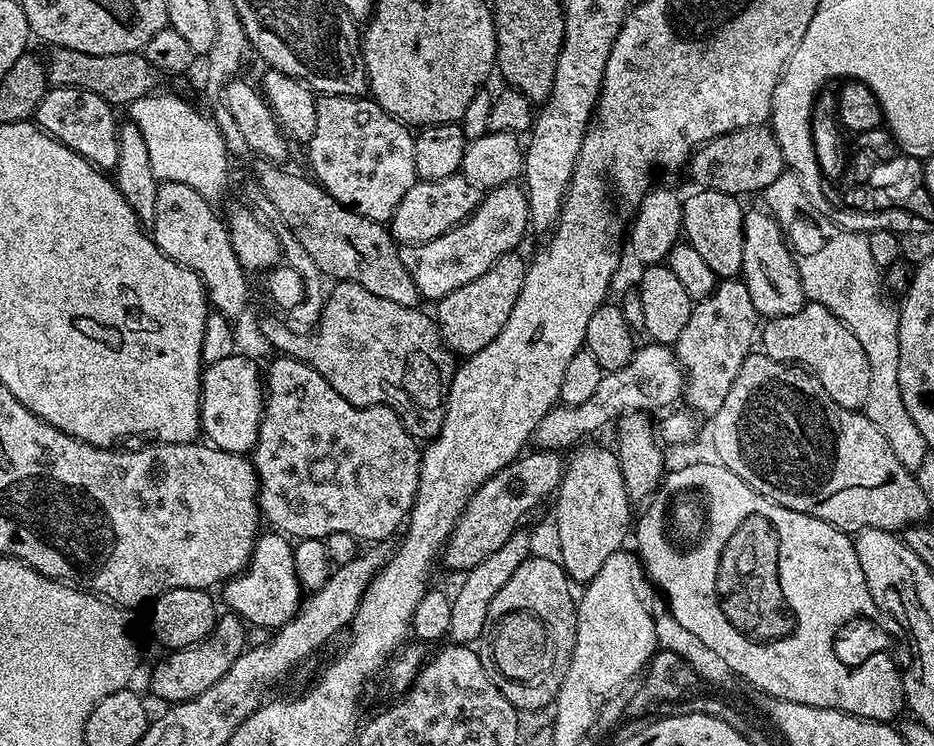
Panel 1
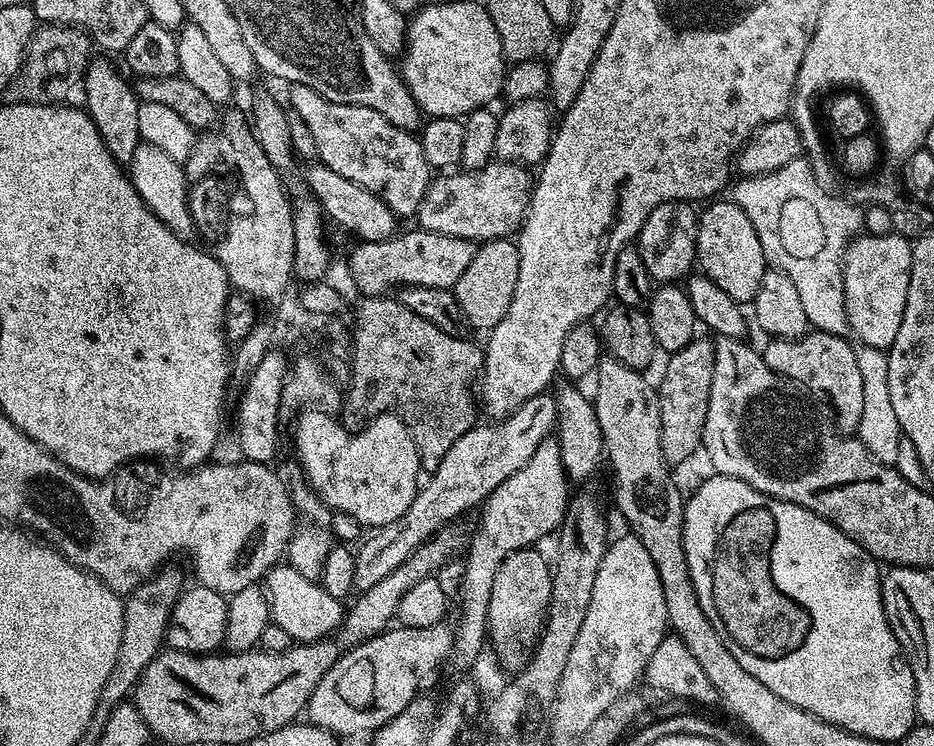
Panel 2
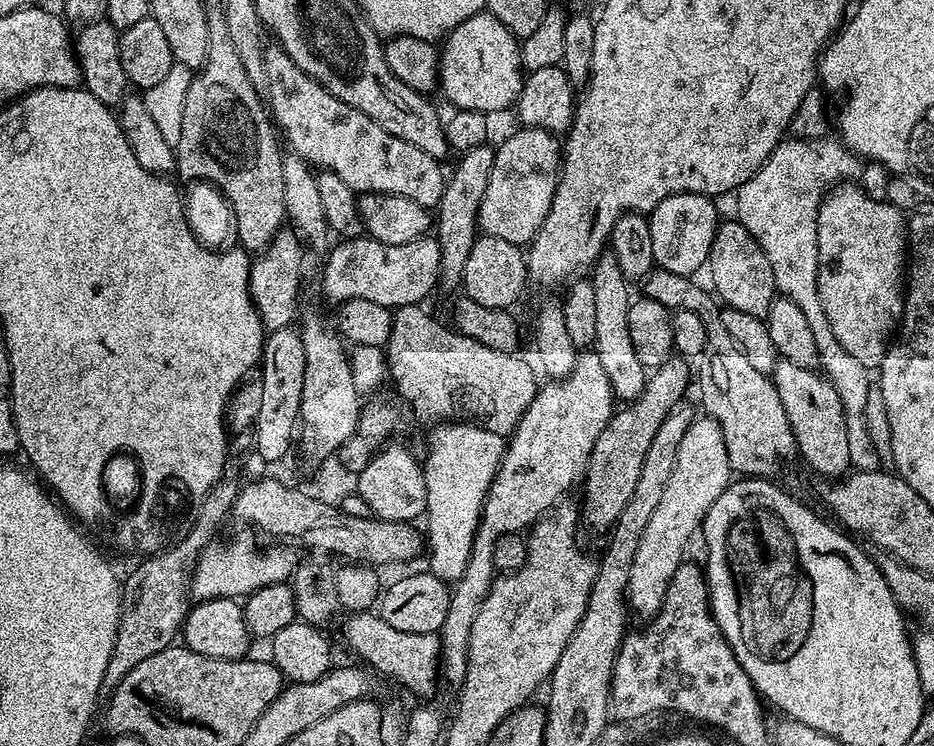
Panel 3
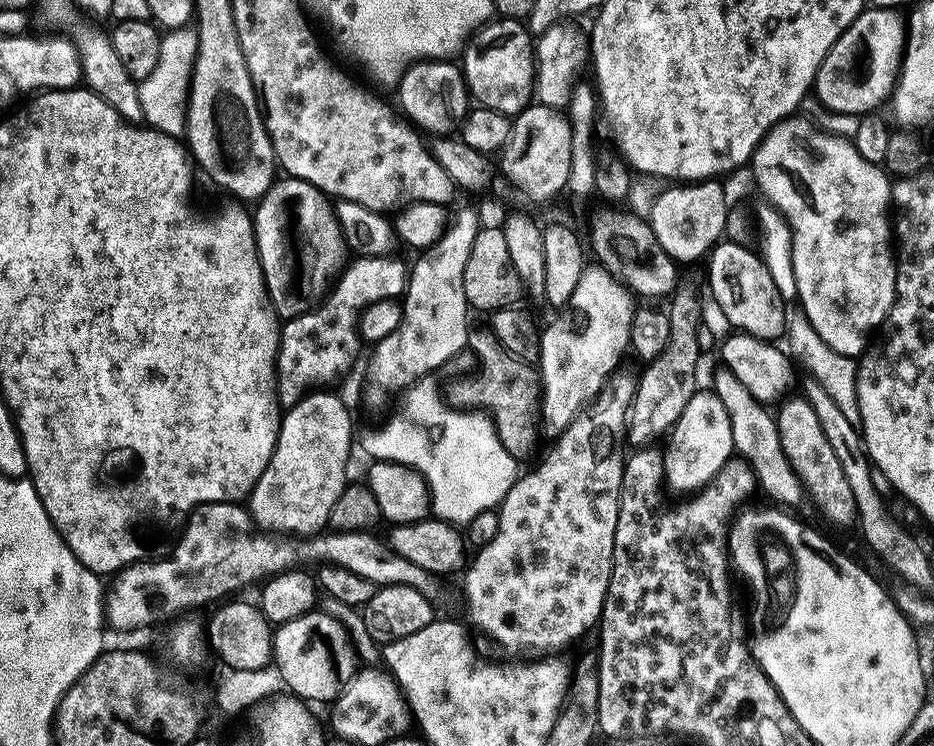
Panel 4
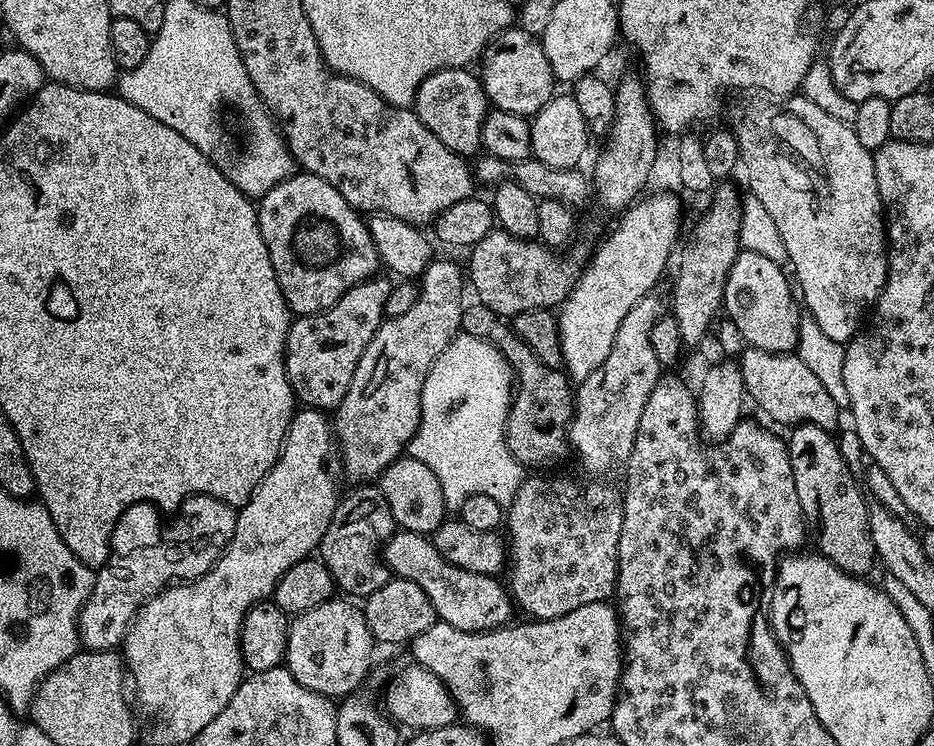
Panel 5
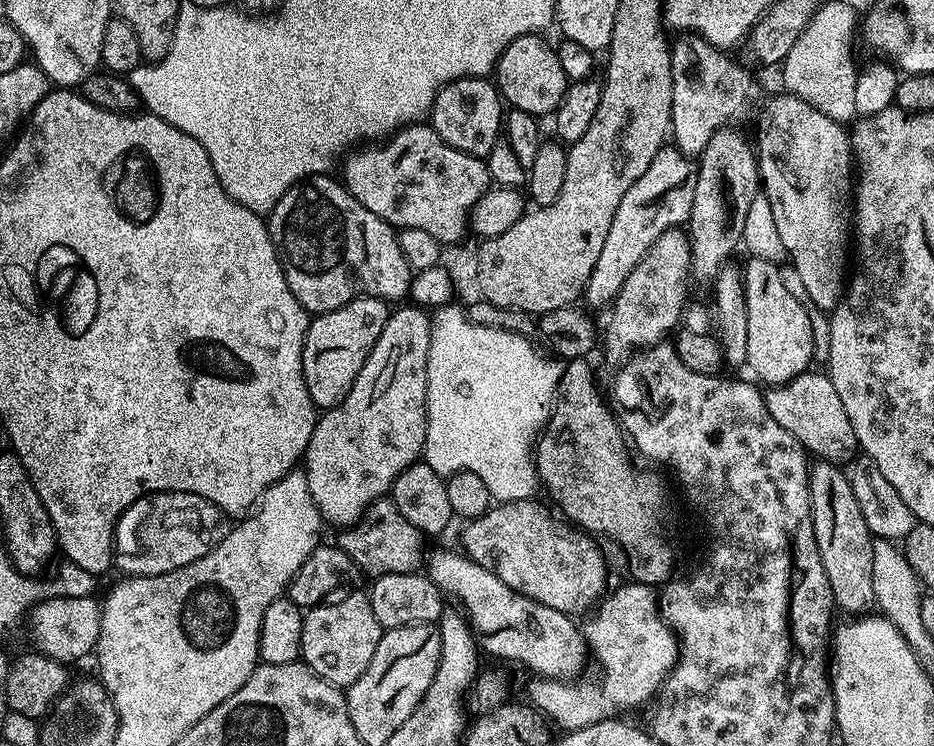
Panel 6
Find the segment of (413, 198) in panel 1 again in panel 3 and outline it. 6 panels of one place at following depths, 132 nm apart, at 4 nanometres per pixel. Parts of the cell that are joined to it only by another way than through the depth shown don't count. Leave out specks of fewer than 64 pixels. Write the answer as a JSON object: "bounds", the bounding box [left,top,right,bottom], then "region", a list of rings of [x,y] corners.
{"bounds":[478,126,562,246],"region":[[[527,126],[517,129],[496,148],[494,170],[490,170],[486,194],[482,194],[478,228],[485,236],[506,238],[511,244],[527,246],[538,234],[552,205],[559,180],[562,144],[546,129]]]}

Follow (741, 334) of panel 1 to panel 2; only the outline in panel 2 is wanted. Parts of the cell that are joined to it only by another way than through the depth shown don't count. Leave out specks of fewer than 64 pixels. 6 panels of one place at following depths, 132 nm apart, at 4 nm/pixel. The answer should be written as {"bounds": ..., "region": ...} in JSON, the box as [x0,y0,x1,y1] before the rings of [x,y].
{"bounds":[658,338,716,466],"region":[[[697,338],[667,357],[668,365],[658,379],[658,391],[662,410],[662,454],[669,466],[677,466],[701,451],[706,410],[710,406],[710,382],[714,382],[715,354],[716,345],[711,339]]]}

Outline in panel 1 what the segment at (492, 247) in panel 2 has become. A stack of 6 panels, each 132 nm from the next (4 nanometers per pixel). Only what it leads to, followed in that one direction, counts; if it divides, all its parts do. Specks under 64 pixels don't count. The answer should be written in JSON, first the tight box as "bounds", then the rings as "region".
{"bounds":[434,251,526,358],"region":[[[519,251],[502,254],[486,274],[474,278],[474,282],[466,282],[466,286],[458,286],[458,290],[450,290],[450,294],[435,301],[434,319],[440,327],[440,338],[457,357],[467,358],[490,346],[490,342],[498,338],[502,326],[506,326],[514,302],[518,302],[526,271],[525,257],[520,255]]]}

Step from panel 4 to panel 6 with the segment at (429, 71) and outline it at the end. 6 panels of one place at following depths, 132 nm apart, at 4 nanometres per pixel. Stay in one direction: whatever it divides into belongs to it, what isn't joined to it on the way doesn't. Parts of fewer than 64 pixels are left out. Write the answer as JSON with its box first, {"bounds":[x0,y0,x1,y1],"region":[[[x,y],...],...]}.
{"bounds":[430,76,506,158],"region":[[[464,76],[460,80],[452,80],[436,95],[430,113],[430,126],[444,143],[481,158],[487,158],[497,140],[501,139],[505,120],[506,108],[500,89],[491,79],[483,76]]]}

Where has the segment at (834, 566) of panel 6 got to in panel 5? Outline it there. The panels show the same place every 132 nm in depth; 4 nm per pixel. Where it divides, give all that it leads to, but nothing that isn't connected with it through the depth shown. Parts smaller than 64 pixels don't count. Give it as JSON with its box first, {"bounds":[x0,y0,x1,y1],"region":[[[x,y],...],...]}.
{"bounds":[786,424,878,578],"region":[[[797,424],[789,432],[792,433],[786,436],[786,443],[790,466],[793,470],[794,486],[797,487],[798,502],[801,504],[803,518],[810,529],[811,539],[812,536],[816,539],[815,547],[819,555],[826,557],[831,564],[838,566],[843,572],[857,578],[863,577],[865,575],[863,572],[870,571],[872,563],[875,565],[878,557],[868,521],[870,504],[862,491],[861,481],[842,458],[837,437],[829,429],[819,428],[813,424]]]}

